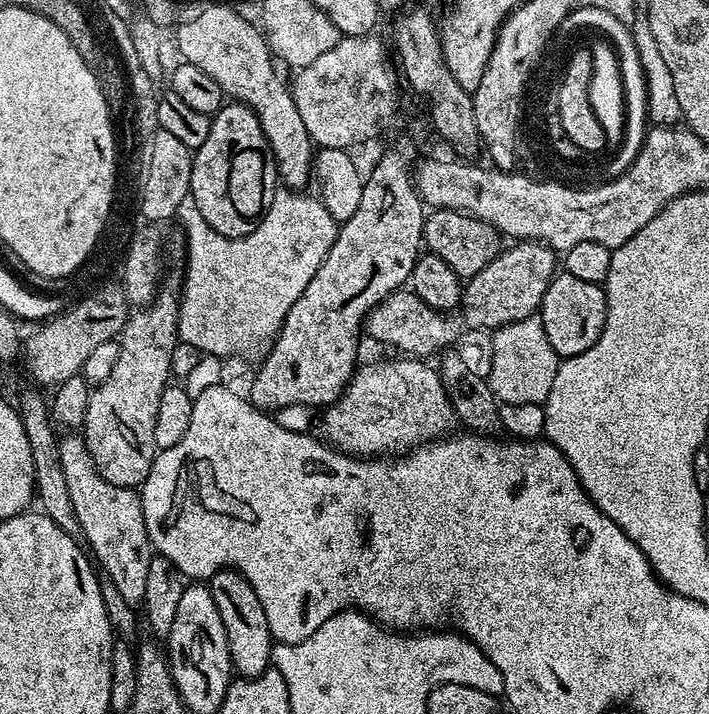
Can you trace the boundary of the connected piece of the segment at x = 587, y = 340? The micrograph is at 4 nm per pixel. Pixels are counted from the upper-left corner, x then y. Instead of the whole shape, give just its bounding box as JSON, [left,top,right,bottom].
[538,271,608,358]

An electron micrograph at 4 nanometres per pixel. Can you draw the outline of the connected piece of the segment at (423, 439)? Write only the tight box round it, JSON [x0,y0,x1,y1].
[318,358,458,454]

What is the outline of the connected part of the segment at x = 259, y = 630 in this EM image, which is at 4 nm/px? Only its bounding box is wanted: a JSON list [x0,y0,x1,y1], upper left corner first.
[210,570,274,678]

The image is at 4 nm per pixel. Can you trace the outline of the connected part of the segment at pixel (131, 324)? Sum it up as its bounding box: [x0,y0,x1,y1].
[82,287,181,489]

